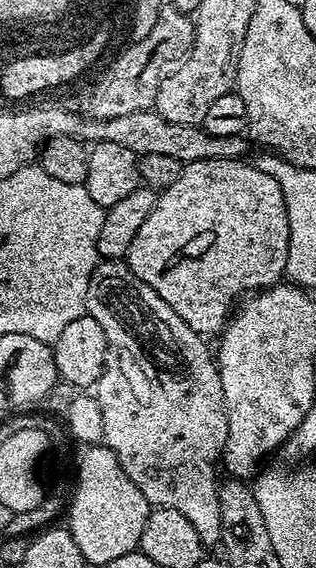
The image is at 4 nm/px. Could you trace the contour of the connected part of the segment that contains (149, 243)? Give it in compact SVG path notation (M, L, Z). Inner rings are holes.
M242 158L201 160L185 165L176 182L157 193L154 208L148 218L144 218L140 230L136 230L136 238L132 238L124 262L132 274L152 286L192 330L199 334L218 334L239 298L273 288L283 279L289 253L290 223L278 179Z

